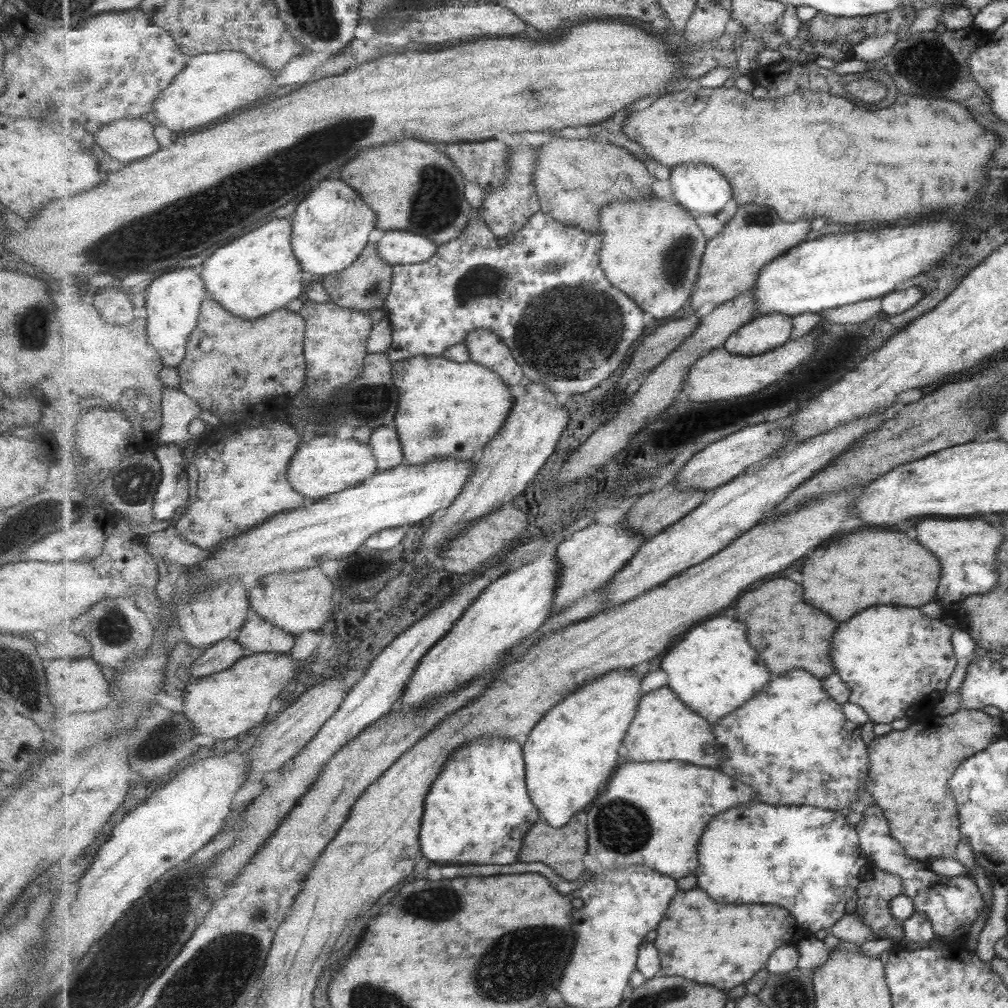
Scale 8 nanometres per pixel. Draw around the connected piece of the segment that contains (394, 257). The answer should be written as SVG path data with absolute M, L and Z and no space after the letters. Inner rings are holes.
M386 231L378 242L381 260L391 265L412 265L427 262L437 252L433 239L411 231Z

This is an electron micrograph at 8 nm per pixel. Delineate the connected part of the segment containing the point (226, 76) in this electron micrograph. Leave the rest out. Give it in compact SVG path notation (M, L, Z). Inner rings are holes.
M235 50L199 54L189 58L183 72L159 95L153 113L161 120L161 126L171 130L174 137L179 136L183 130L211 124L229 112L265 98L271 93L269 86L278 84L277 74L277 71L263 68L247 54Z

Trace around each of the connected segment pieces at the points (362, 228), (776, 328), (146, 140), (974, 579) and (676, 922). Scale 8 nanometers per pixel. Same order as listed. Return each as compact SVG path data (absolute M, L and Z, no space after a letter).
M343 180L321 182L319 188L315 188L313 194L309 194L309 198L303 200L303 204L299 204L297 212L293 215L293 248L307 275L325 276L348 269L364 252L369 244L369 234L375 230L378 222L376 211L365 202L355 188L351 188Z
M774 313L763 315L744 324L728 338L726 349L736 355L753 356L783 346L792 338L793 317Z
M125 118L104 126L97 132L97 144L124 166L143 160L161 148L155 138L155 127L144 118Z
M923 520L915 526L917 542L921 546L929 546L937 558L941 558L941 566L945 566L945 574L941 574L941 590L937 590L935 602L941 604L957 604L971 594L989 593L997 583L997 564L995 552L1003 542L1003 536L981 520Z
M681 890L657 928L654 943L662 960L661 972L711 984L728 992L767 968L771 954L785 945L796 946L806 933L792 911L782 906L727 906L715 902L705 890Z

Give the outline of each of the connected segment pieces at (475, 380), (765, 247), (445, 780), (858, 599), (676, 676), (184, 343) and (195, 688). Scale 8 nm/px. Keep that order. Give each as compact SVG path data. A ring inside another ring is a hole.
M419 355L394 361L400 392L396 428L404 446L404 464L417 466L438 458L476 459L504 428L516 399L497 372L475 361L458 363L444 356Z
M757 204L738 206L732 218L719 236L712 238L706 246L691 305L699 312L705 304L719 306L751 291L759 278L760 270L785 254L796 244L802 243L809 234L811 220L789 223L777 214L772 207L761 208Z
M478 738L467 746L461 746L454 756L449 759L444 772L434 782L426 798L424 824L420 836L422 853L431 862L445 862L445 864L515 864L515 862L519 862L519 854L522 853L524 848L525 837L528 836L530 830L541 818L539 807L533 802L532 796L529 795L524 747L521 746L521 743L508 738Z
M863 530L849 534L841 542L827 548L827 554L819 560L811 560L805 566L805 598L809 604L833 614L837 620L851 620L859 612L875 604L893 606L919 606L927 604L935 596L939 582L939 560L899 532ZM873 580L917 580L917 582L873 582Z
M725 616L691 629L685 640L662 659L661 668L671 680L667 686L677 690L685 704L709 718L711 724L741 708L753 698L753 690L757 696L773 678L761 654L749 644L747 626Z
M195 268L169 272L148 282L145 301L147 318L143 333L147 336L147 342L159 351L164 366L178 367L187 356L190 338L200 324L201 307L205 298L211 296L205 292L205 280Z
M249 653L231 668L189 683L185 688L183 712L193 721L196 736L212 736L217 738L217 743L235 738L251 732L251 728L256 730L267 720L265 716L271 712L271 704L277 704L277 696L291 688L289 684L292 685L297 674L289 653Z

